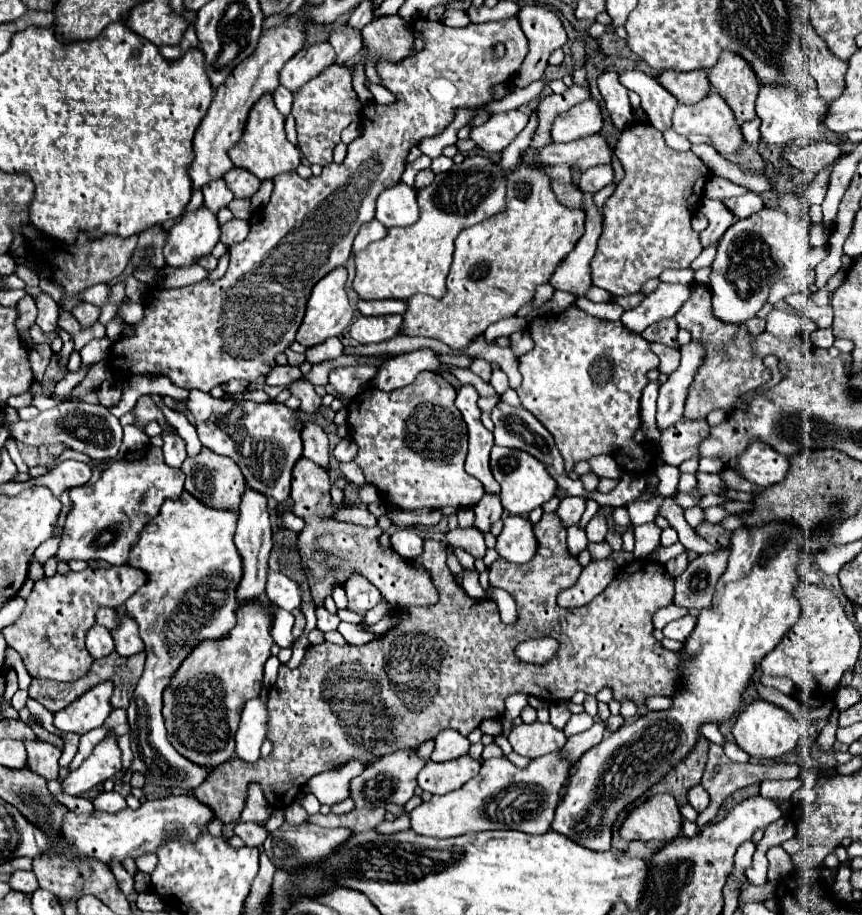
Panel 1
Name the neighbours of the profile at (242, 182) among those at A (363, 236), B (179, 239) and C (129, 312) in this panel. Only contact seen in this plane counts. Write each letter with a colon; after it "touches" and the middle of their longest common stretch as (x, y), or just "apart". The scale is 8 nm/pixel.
A: apart
B: apart
C: apart

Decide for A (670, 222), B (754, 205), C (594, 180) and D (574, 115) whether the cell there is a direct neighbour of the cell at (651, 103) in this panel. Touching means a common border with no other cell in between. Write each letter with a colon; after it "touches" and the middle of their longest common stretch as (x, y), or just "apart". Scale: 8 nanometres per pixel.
A: touches (653, 126)
B: apart
C: apart
D: apart

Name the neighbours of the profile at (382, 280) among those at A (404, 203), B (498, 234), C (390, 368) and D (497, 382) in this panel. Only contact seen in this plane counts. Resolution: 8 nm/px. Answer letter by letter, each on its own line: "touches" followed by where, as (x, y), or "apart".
A: touches (415, 221)
B: touches (457, 237)
C: apart
D: apart

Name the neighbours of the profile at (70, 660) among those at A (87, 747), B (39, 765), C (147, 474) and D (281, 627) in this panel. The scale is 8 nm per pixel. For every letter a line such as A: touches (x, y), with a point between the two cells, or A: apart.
A: apart
B: apart
C: touches (119, 565)
D: apart

